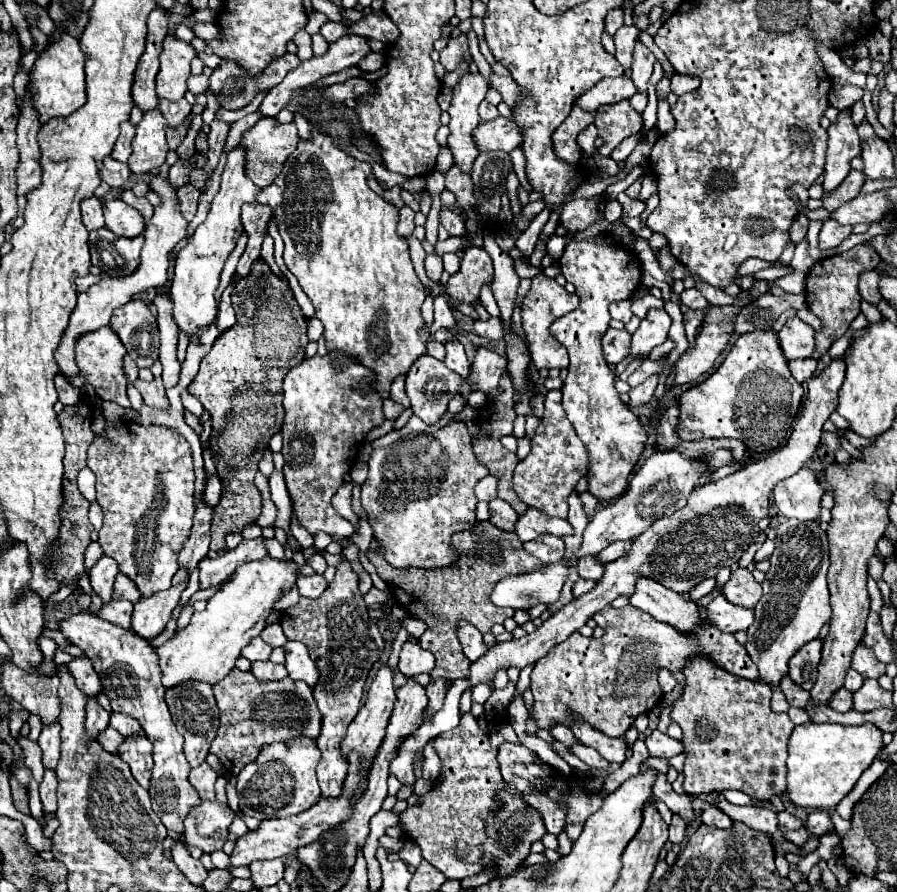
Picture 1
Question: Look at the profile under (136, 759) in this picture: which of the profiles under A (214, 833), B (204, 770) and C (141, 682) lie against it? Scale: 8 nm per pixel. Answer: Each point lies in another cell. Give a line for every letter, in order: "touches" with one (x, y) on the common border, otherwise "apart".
A: apart
B: apart
C: touches (152, 757)

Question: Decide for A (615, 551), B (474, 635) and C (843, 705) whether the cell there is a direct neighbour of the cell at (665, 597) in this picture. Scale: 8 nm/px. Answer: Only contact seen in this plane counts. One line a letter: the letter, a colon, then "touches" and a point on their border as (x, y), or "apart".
A: apart
B: apart
C: apart

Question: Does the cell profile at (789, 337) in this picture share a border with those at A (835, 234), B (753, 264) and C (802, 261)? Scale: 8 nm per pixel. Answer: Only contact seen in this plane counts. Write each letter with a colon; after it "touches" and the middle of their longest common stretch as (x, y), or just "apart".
A: apart
B: apart
C: apart

